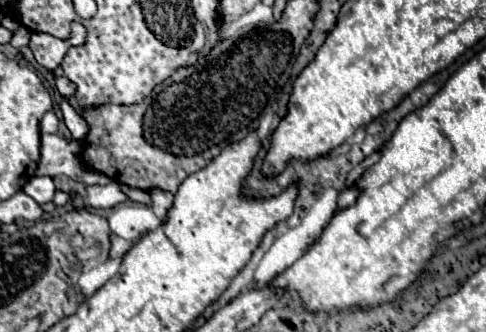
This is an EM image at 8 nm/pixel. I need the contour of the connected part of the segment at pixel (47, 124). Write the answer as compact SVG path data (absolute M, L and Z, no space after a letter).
M48 112L42 122L40 122L40 130L42 132L50 132L50 134L56 134L58 132L58 118L54 112Z

